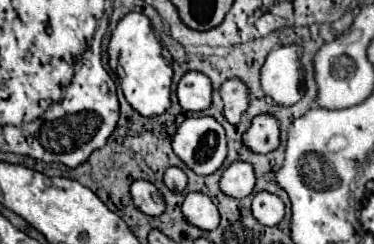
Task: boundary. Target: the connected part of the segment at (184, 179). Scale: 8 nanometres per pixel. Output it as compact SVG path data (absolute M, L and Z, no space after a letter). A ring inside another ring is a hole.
M172 166L172 168L168 168L168 170L164 172L164 184L166 184L172 192L182 192L182 190L186 188L186 184L188 184L188 176L186 176L186 172L184 172L182 168Z

